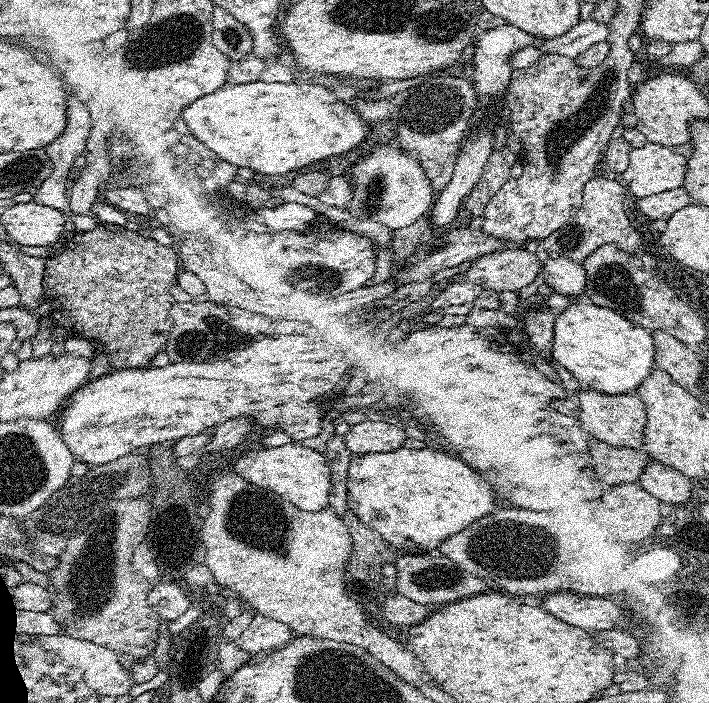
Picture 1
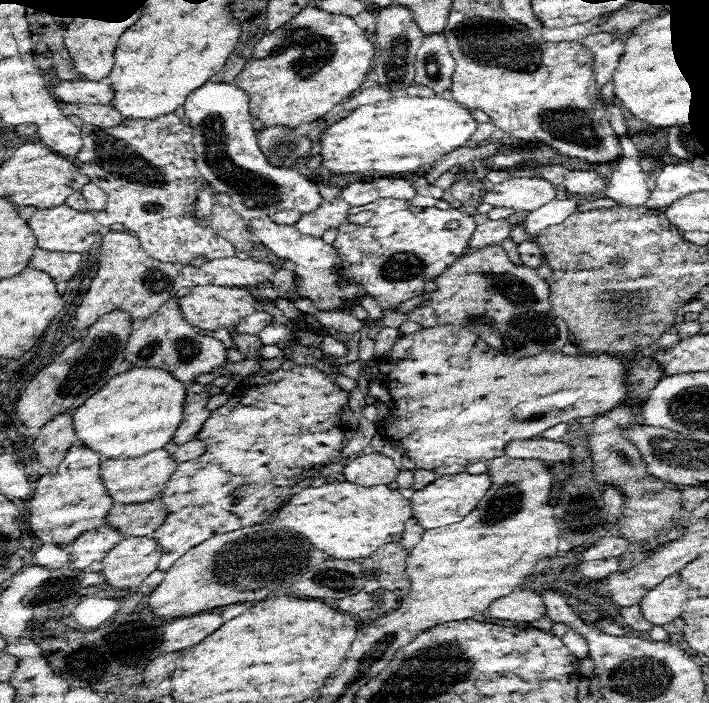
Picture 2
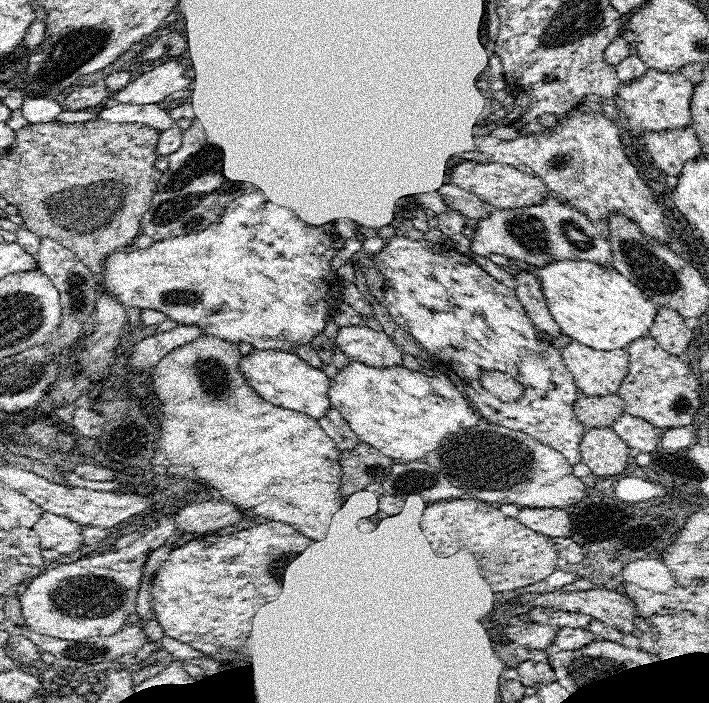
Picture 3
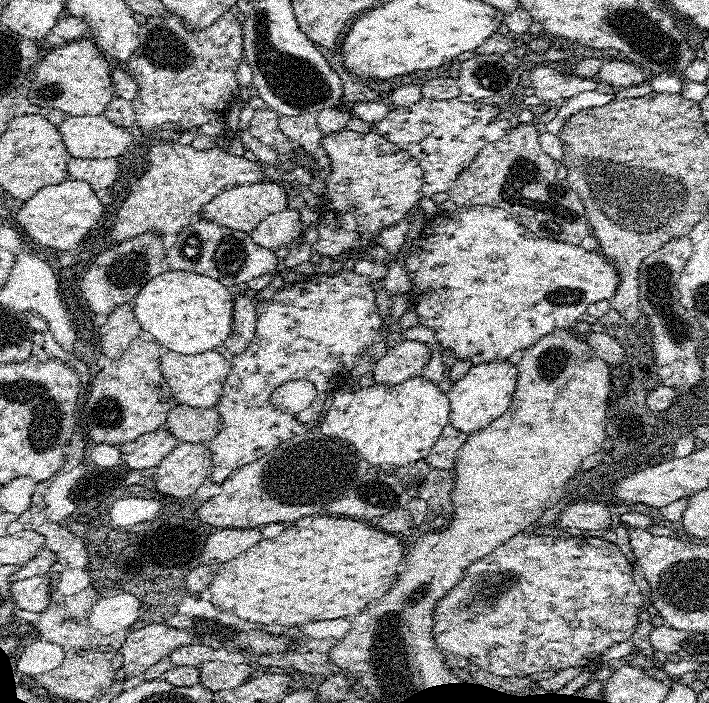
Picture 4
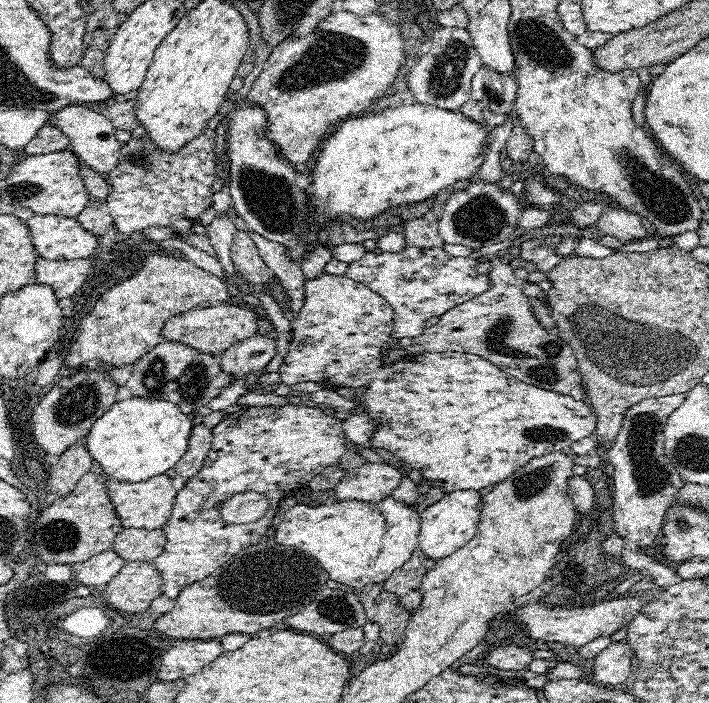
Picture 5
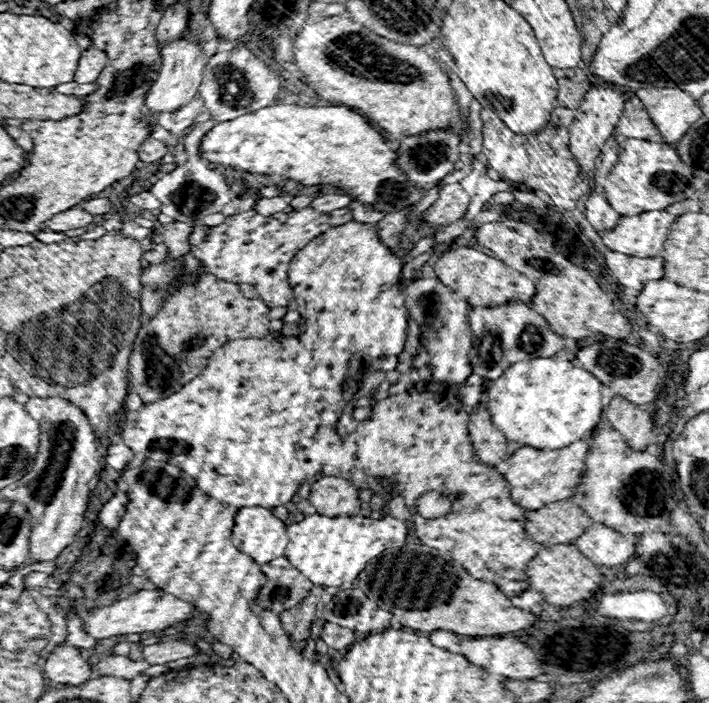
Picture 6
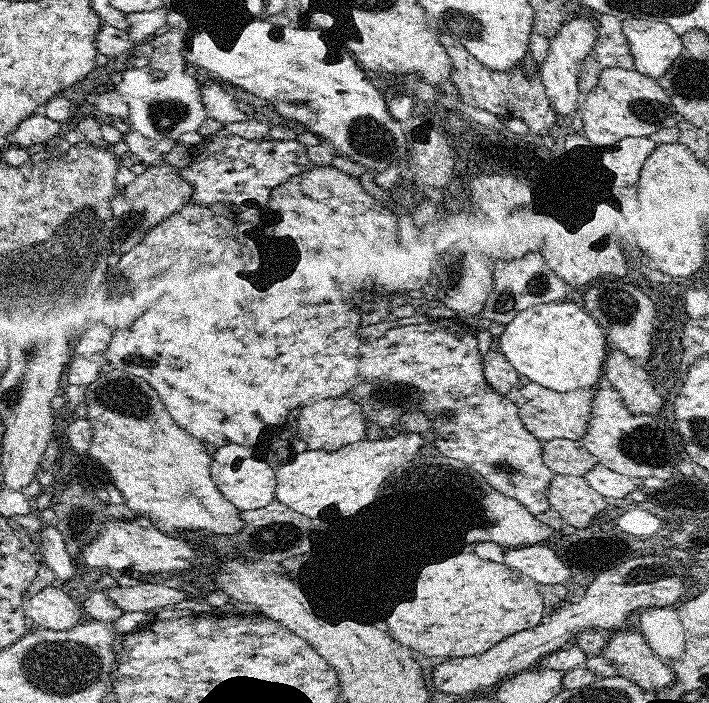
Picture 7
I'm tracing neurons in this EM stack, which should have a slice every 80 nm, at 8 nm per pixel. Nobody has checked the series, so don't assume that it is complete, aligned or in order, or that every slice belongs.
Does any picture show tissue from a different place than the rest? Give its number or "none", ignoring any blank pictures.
none

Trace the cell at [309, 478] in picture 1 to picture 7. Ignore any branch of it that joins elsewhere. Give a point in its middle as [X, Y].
[246, 481]

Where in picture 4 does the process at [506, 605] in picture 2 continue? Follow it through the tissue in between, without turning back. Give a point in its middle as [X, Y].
[579, 517]

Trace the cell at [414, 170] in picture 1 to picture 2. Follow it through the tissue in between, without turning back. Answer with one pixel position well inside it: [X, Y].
[330, 214]

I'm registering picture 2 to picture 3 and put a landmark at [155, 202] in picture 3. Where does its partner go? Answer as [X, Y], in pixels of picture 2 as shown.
[553, 317]

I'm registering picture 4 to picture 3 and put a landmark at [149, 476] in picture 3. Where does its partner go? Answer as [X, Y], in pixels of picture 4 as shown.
[619, 459]

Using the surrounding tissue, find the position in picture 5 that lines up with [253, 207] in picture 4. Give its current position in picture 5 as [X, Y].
[226, 327]

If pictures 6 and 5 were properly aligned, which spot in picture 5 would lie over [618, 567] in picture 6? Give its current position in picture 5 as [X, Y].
[89, 592]

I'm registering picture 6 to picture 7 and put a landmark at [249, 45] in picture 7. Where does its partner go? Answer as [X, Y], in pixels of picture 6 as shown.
[266, 132]

